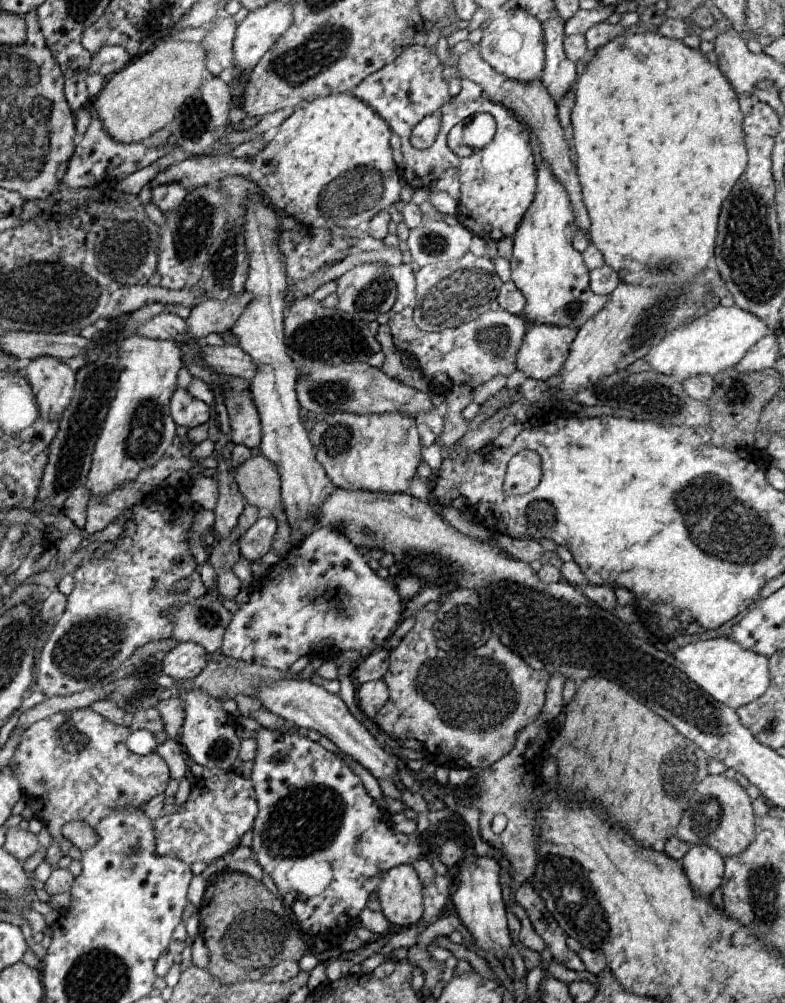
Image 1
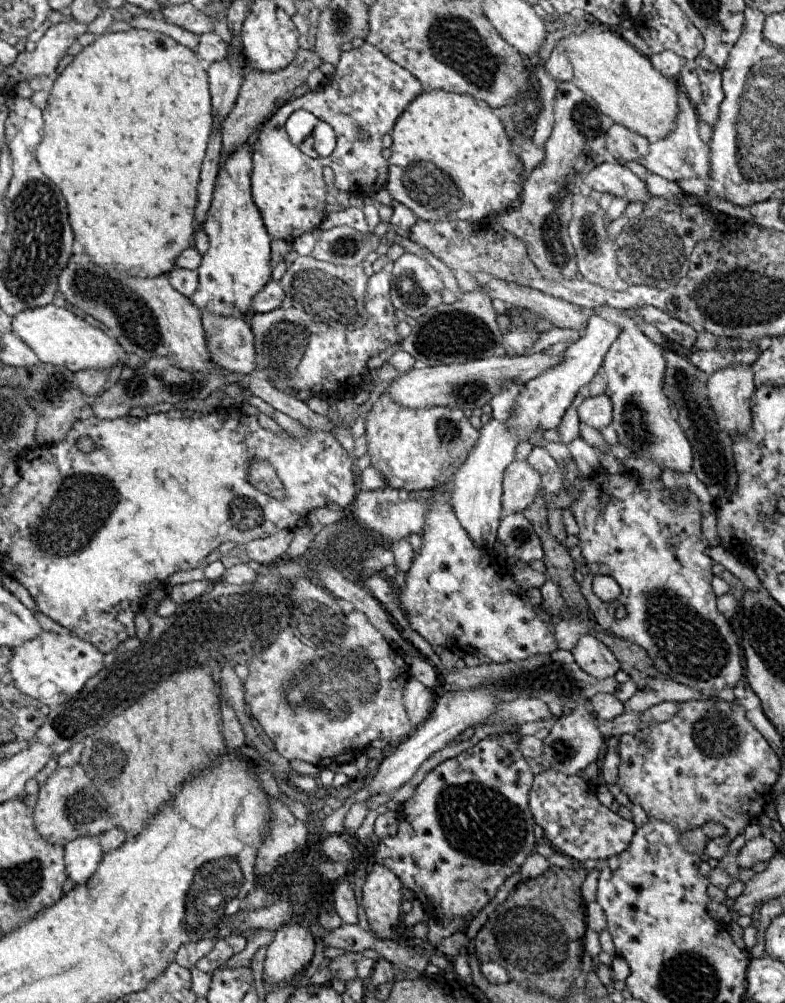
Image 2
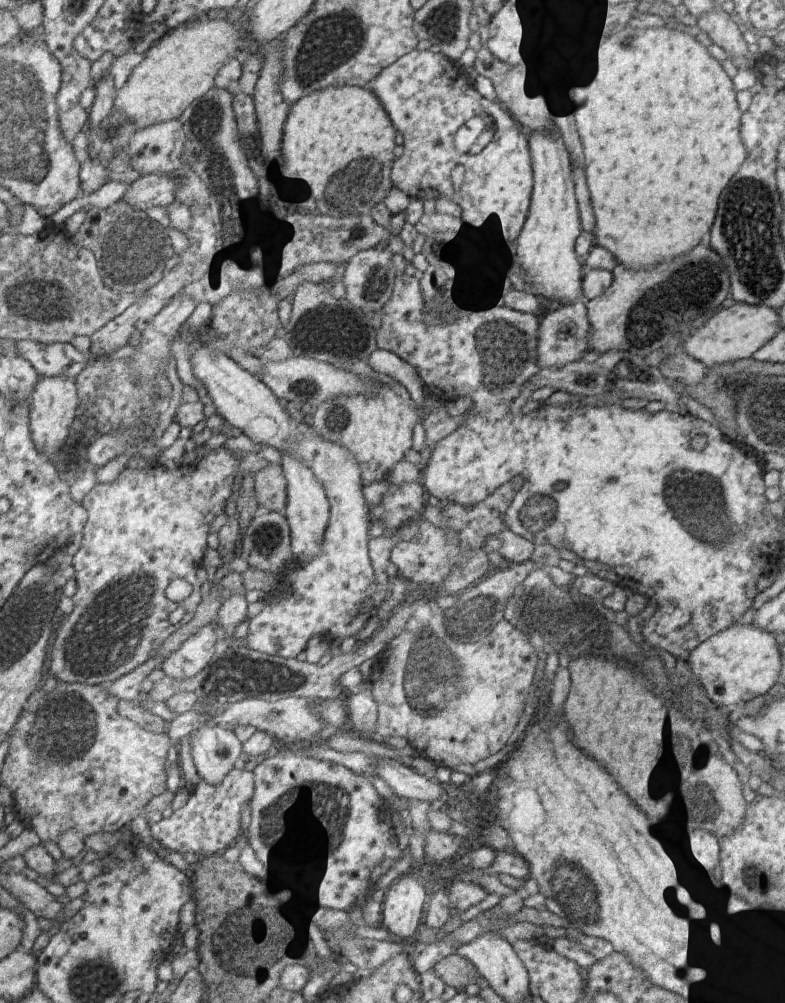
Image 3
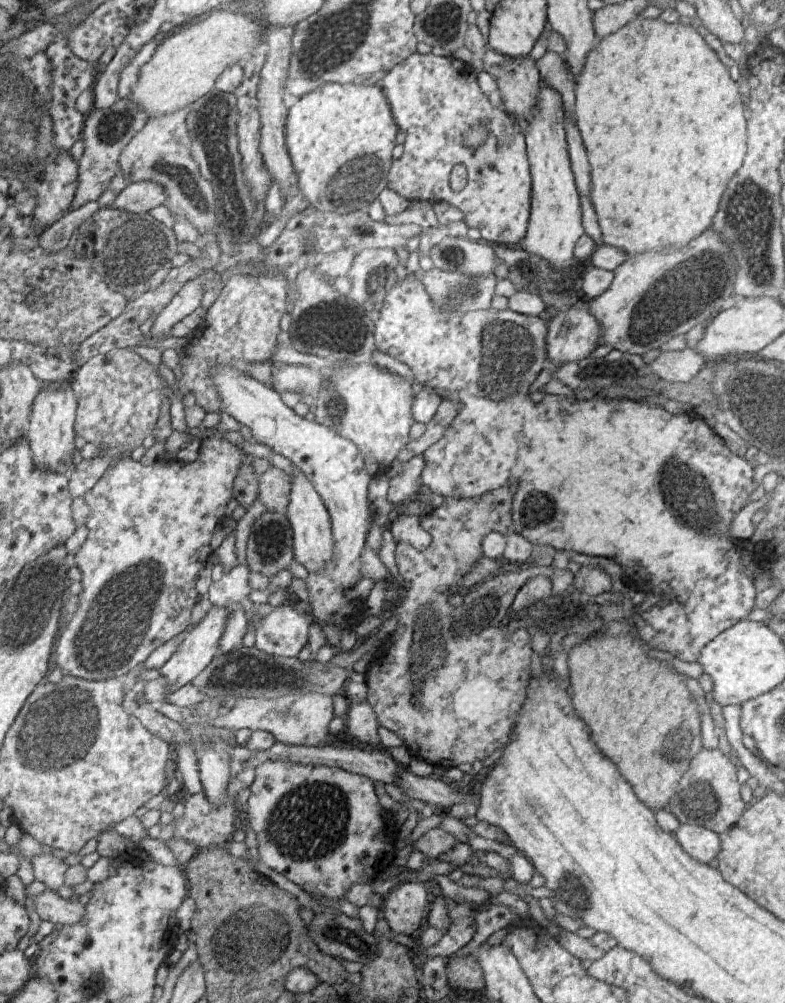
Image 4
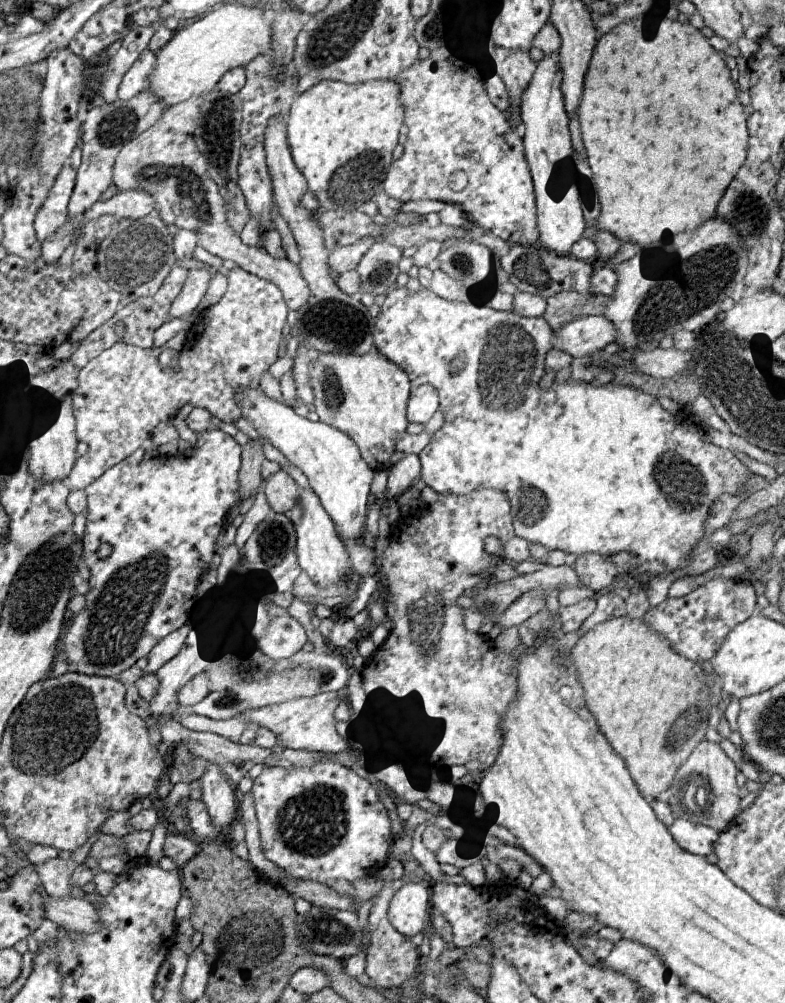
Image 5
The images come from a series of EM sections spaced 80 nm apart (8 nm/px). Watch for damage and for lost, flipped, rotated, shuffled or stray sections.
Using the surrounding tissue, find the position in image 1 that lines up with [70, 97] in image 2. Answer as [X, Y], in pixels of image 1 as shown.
[714, 97]

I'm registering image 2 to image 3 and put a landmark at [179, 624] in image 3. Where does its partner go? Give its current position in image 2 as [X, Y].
[605, 624]

